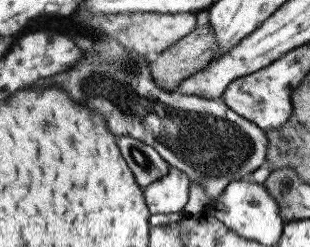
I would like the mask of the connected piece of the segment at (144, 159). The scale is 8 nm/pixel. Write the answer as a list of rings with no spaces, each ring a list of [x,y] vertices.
[[[122,136],[116,138],[116,144],[124,163],[141,189],[167,174],[169,165],[146,143]]]

